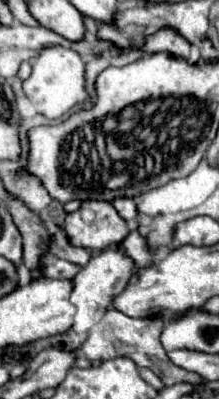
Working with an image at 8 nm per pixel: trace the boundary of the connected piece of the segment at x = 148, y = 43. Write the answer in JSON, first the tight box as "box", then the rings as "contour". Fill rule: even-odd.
{"box":[139,28,191,58],"contour":[[[171,28],[157,30],[155,34],[147,36],[145,42],[139,46],[139,50],[145,54],[169,52],[173,56],[183,56],[183,58],[189,58],[189,48],[191,48],[191,44],[179,32],[175,32]]]}

